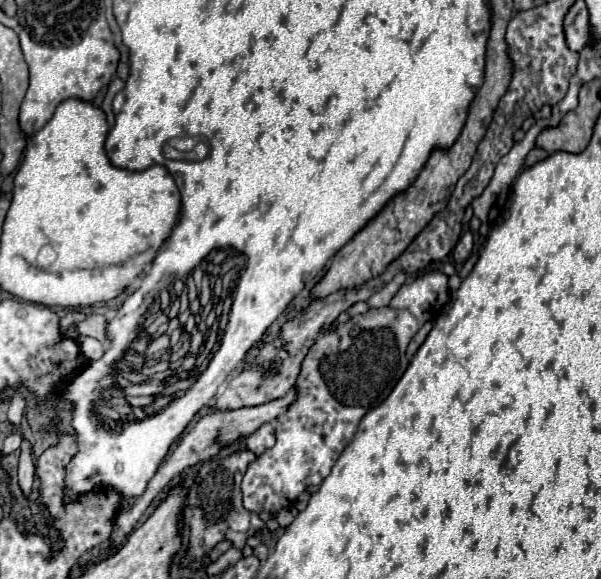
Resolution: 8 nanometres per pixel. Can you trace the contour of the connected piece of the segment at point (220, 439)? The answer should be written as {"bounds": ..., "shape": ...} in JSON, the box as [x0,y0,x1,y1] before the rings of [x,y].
{"bounds":[110,388,294,546],"shape":[[[294,388],[284,396],[284,398],[278,398],[278,400],[272,400],[272,402],[266,402],[266,404],[260,404],[260,406],[252,406],[252,408],[240,408],[240,410],[230,410],[230,412],[210,412],[208,416],[204,416],[188,434],[182,436],[182,440],[176,444],[176,448],[172,450],[172,454],[162,462],[162,466],[158,468],[158,472],[152,476],[152,480],[148,482],[146,490],[142,496],[138,496],[132,504],[132,508],[122,514],[120,518],[114,520],[114,528],[112,528],[112,536],[110,536],[110,542],[112,546],[122,546],[122,542],[126,540],[126,536],[136,528],[140,516],[146,512],[146,508],[152,504],[152,500],[166,488],[170,486],[172,480],[176,480],[184,468],[188,466],[194,466],[198,462],[204,462],[208,458],[214,458],[216,454],[220,454],[226,446],[234,444],[238,438],[246,438],[250,436],[252,432],[256,432],[262,424],[266,422],[272,422],[276,420],[282,412],[286,412],[286,408],[294,402]]]}

